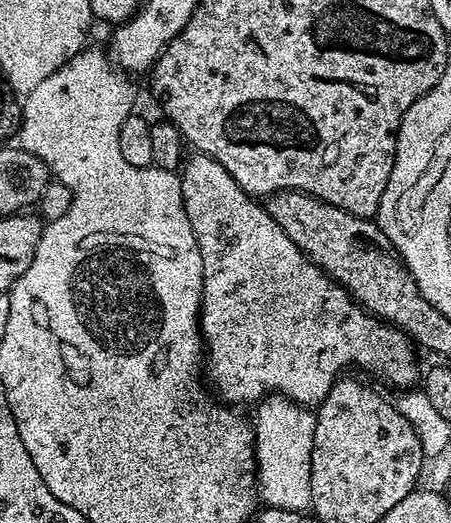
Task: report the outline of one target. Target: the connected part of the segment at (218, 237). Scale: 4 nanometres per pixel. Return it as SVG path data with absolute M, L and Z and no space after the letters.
M183 161L180 167L180 177L188 224L192 224L192 232L196 236L196 244L200 248L200 260L202 261L200 333L204 343L204 370L205 373L206 370L210 373L210 378L214 381L215 388L218 389L219 396L217 395L217 397L223 403L251 402L251 404L257 404L267 394L279 393L302 406L314 408L324 400L324 396L328 396L332 384L338 381L340 375L345 371L342 369L349 362L355 362L356 365L363 366L364 369L371 370L374 374L379 374L384 381L391 382L394 386L402 386L401 388L413 387L419 381L418 358L414 355L416 346L409 335L362 309L345 286L339 286L329 274L325 274L315 262L310 261L300 248L296 248L296 244L292 244L292 240L288 240L284 228L280 228L280 224L276 224L276 220L272 220L272 216L268 216L265 205L242 191L236 184L236 180L232 180L232 176L228 176L228 172L222 169L219 162L214 166L189 166L186 161Z

